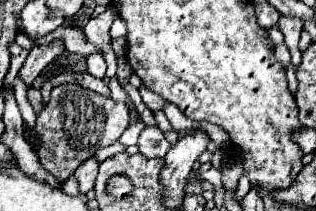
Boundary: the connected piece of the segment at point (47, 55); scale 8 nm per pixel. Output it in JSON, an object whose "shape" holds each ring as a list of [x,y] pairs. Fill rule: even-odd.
{"shape":[[[54,39],[54,41],[48,43],[48,45],[38,45],[38,47],[34,47],[34,49],[30,51],[26,63],[24,63],[22,69],[20,69],[20,77],[24,79],[24,83],[26,83],[26,85],[32,85],[34,79],[42,73],[42,69],[44,69],[50,61],[54,61],[60,53],[64,53],[64,41],[62,41],[62,39]]]}

